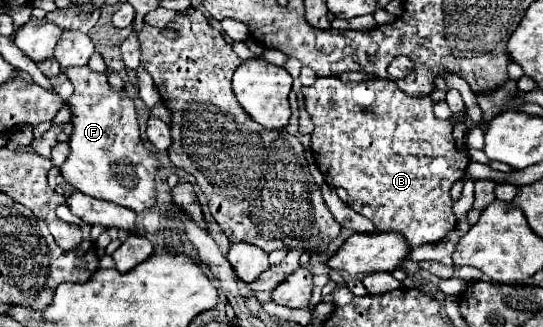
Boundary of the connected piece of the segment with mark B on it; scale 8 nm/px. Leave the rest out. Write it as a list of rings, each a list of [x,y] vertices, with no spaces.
[[[317,78],[313,86],[301,88],[305,108],[311,114],[315,130],[311,134],[315,162],[331,188],[345,188],[349,194],[349,206],[361,216],[369,218],[381,232],[397,232],[405,236],[405,242],[415,248],[421,244],[437,244],[457,224],[451,210],[451,186],[465,176],[469,164],[469,152],[465,146],[467,114],[453,120],[439,120],[433,114],[429,96],[411,98],[397,88],[391,80],[371,82],[341,82],[339,78]]]

